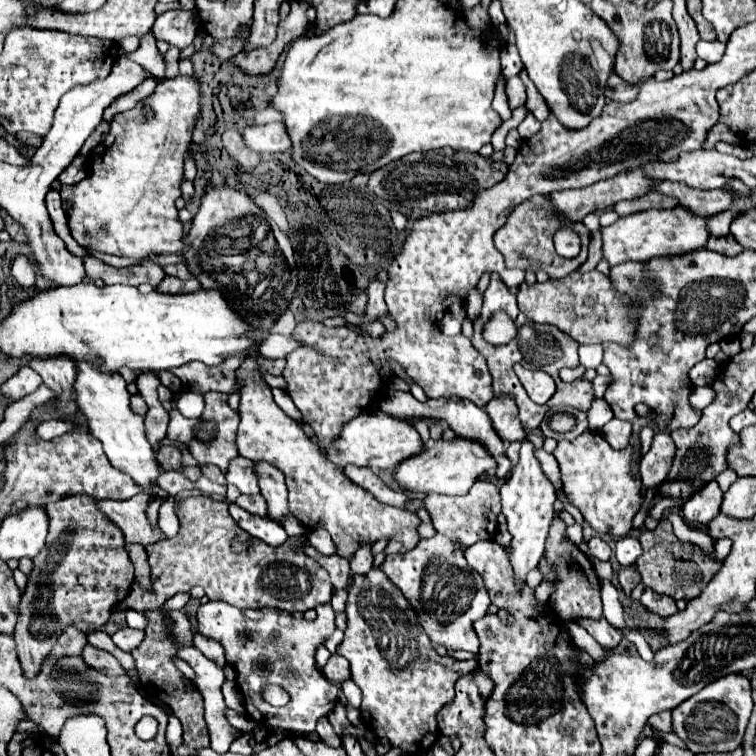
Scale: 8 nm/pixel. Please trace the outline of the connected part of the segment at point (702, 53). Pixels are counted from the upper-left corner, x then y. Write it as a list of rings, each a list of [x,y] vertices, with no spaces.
[[[698,41],[698,45],[696,45],[696,53],[698,53],[698,57],[704,59],[706,63],[720,61],[724,49],[726,49],[726,45],[720,43],[720,41]]]

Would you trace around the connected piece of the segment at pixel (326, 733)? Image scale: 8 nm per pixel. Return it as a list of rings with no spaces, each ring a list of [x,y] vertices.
[[[326,717],[321,718],[318,721],[316,733],[319,735],[321,741],[327,745],[334,748],[342,746],[341,738],[335,733],[332,725]]]

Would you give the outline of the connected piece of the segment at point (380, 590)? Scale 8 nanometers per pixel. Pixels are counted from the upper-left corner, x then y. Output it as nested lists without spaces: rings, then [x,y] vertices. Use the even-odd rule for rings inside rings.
[[[372,567],[366,575],[352,575],[352,583],[348,585],[346,617],[348,627],[344,631],[344,641],[338,645],[338,653],[350,661],[350,679],[362,691],[362,721],[372,725],[376,737],[388,739],[391,746],[402,749],[405,754],[415,755],[419,751],[428,750],[438,739],[436,713],[454,699],[454,683],[458,677],[472,673],[478,667],[478,661],[458,661],[448,655],[440,657],[432,649],[430,639],[418,623],[412,605],[402,593],[398,593],[398,587],[382,573],[380,567]]]

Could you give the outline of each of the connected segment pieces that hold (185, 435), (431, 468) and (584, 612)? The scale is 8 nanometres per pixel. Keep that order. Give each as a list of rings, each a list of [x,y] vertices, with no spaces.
[[[208,391],[204,393],[204,413],[198,419],[188,419],[184,417],[178,407],[176,407],[176,399],[172,399],[172,411],[170,411],[170,423],[168,423],[168,439],[176,441],[176,443],[186,443],[190,453],[194,455],[194,459],[200,465],[208,465],[214,463],[218,465],[222,471],[226,471],[228,463],[238,455],[236,449],[236,429],[238,429],[238,413],[232,411],[228,407],[228,395],[226,393],[216,393],[216,391]]]
[[[456,437],[454,441],[444,441],[444,439],[434,441],[422,453],[402,461],[398,465],[396,479],[404,489],[416,493],[434,491],[442,495],[464,495],[474,485],[474,481],[488,469],[492,471],[496,469],[496,461],[494,457],[490,457],[488,449],[478,441]]]
[[[554,517],[550,535],[546,541],[546,553],[540,561],[540,571],[546,575],[550,569],[556,571],[556,591],[550,597],[550,607],[564,621],[578,621],[582,617],[598,619],[602,617],[602,599],[600,599],[600,579],[594,573],[592,563],[576,545],[572,545],[566,537],[566,525],[562,519]]]

